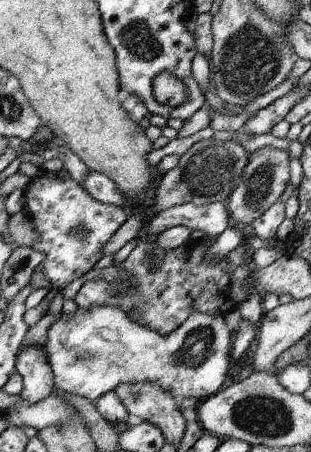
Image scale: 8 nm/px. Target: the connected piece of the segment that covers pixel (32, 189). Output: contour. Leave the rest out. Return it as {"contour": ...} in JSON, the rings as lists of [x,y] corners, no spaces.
{"contour":[[[45,170],[44,175],[33,177],[24,189],[26,213],[30,215],[34,223],[34,231],[39,235],[38,239],[30,246],[36,252],[44,254],[42,270],[48,278],[51,287],[59,288],[63,284],[70,284],[88,272],[96,263],[104,257],[104,247],[111,237],[127,221],[126,207],[102,203],[87,193],[73,179],[60,180],[57,173]]]}

